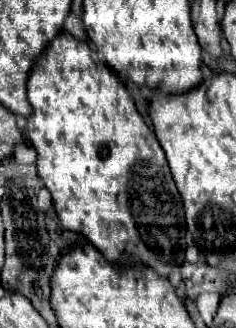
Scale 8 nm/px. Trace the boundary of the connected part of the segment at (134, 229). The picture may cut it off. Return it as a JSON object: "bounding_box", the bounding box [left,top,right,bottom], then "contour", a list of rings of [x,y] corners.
{"bounding_box":[27,30,187,276],"contour":[[[63,30],[43,52],[35,58],[35,66],[27,78],[27,98],[33,106],[27,118],[27,140],[37,150],[37,172],[53,196],[53,208],[61,224],[85,236],[109,262],[115,262],[125,252],[143,260],[157,274],[167,276],[175,264],[185,260],[187,228],[181,196],[163,148],[137,112],[125,84],[99,60],[87,42]]]}

